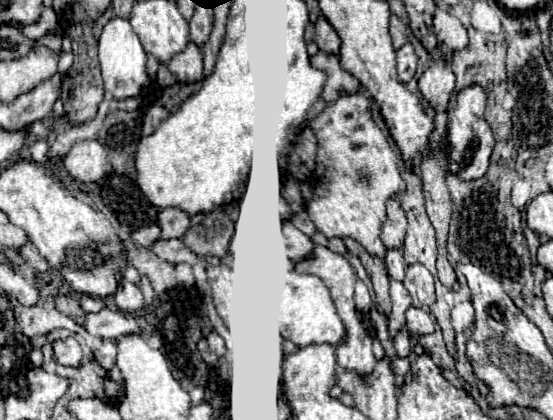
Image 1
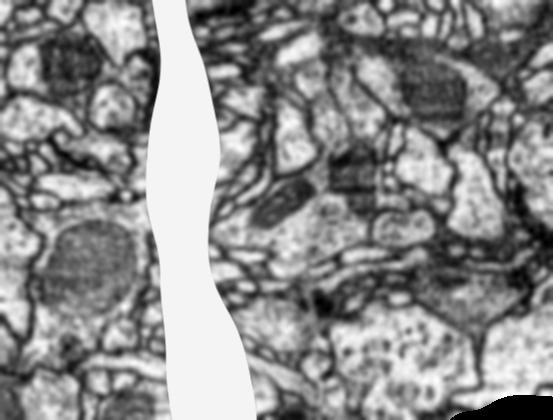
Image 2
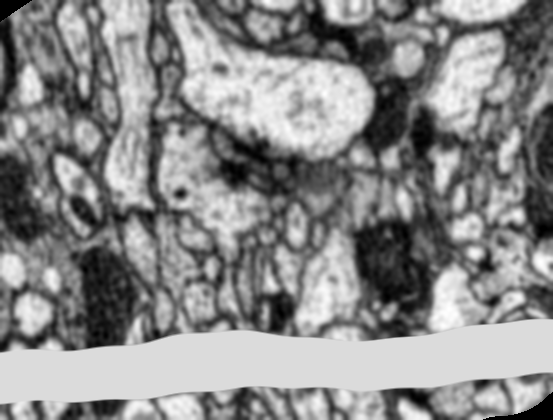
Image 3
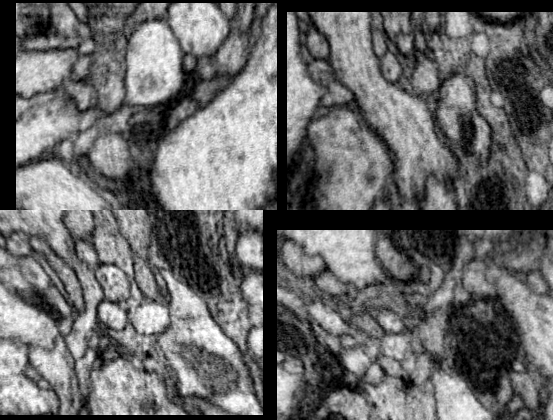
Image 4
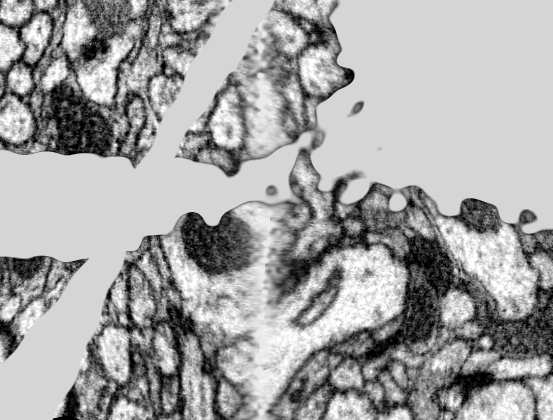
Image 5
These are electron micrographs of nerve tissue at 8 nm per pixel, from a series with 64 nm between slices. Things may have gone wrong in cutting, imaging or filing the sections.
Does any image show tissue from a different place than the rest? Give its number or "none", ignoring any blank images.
2

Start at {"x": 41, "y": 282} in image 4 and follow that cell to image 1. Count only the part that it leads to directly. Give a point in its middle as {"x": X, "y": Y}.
{"x": 362, "y": 297}

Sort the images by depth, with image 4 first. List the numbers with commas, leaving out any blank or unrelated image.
4, 3, 1, 5

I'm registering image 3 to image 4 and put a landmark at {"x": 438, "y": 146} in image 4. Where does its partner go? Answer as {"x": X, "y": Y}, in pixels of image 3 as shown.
{"x": 113, "y": 204}

